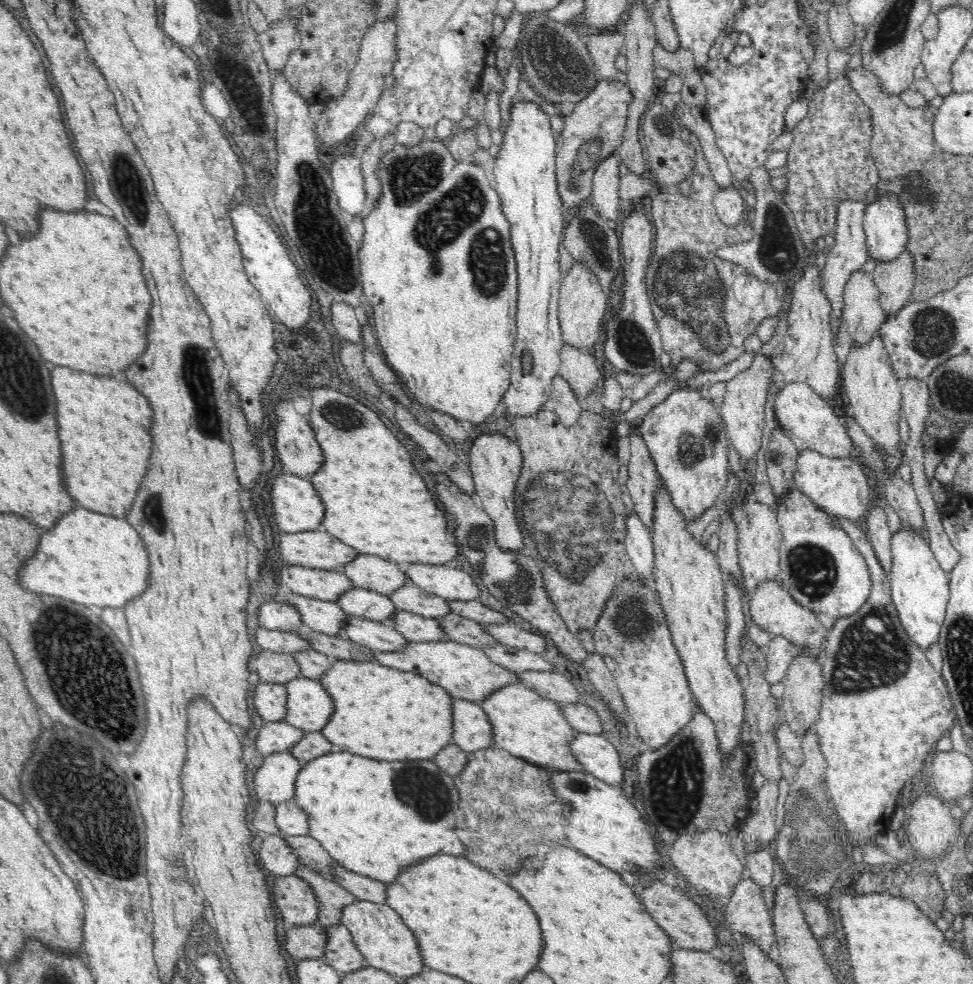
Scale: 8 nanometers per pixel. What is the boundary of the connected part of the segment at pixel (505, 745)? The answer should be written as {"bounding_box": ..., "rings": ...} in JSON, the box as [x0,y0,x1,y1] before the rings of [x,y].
{"bounding_box":[480,682,586,773],"rings":[[[518,682],[491,692],[480,704],[490,721],[494,746],[544,770],[586,773],[569,747],[576,730],[566,721],[560,703],[540,696]]]}

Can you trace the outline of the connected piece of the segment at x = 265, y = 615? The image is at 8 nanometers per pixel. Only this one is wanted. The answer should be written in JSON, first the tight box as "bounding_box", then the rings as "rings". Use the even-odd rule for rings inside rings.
{"bounding_box":[257,600,310,634],"rings":[[[270,600],[261,604],[258,608],[257,618],[260,626],[268,630],[297,632],[298,634],[310,630],[302,622],[297,608],[285,602]]]}

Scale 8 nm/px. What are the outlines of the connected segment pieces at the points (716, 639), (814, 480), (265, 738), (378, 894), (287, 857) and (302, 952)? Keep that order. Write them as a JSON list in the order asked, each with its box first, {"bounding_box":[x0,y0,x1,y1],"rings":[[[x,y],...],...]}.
[{"bounding_box":[651,480,745,756],"rings":[[[659,480],[658,486],[659,492],[655,495],[651,537],[655,561],[653,580],[659,594],[659,603],[664,611],[674,646],[681,658],[695,704],[701,708],[702,713],[712,719],[721,754],[730,756],[732,750],[738,744],[743,743],[740,732],[742,732],[742,722],[745,721],[745,708],[743,685],[738,679],[734,667],[726,659],[726,651],[724,651],[728,622],[724,605],[725,580],[723,572],[715,554],[701,545],[700,541],[697,542],[688,532],[686,522],[689,520],[672,505],[672,497],[666,491],[666,486],[663,486],[661,480]]]},{"bounding_box":[793,450,874,522],"rings":[[[802,450],[796,464],[797,470],[793,476],[794,487],[810,497],[826,513],[854,522],[872,507],[874,502],[866,481],[866,474],[862,466],[856,464],[854,460],[849,460],[848,457],[830,458],[815,451]]]},{"bounding_box":[256,720,304,756],"rings":[[[284,720],[264,722],[256,736],[256,748],[264,756],[275,752],[288,751],[303,737],[303,734],[304,731]]]},{"bounding_box":[331,863,386,905],"rings":[[[338,863],[334,864],[332,868],[331,879],[351,892],[358,900],[386,905],[386,886],[382,886],[384,883],[378,880],[350,872]]]},{"bounding_box":[258,835,302,877],"rings":[[[263,835],[262,844],[258,848],[258,858],[262,866],[276,877],[294,875],[296,869],[302,865],[281,835]]]},{"bounding_box":[284,922,326,959],"rings":[[[318,922],[304,927],[286,928],[284,950],[296,959],[320,959],[326,950],[326,930]]]}]

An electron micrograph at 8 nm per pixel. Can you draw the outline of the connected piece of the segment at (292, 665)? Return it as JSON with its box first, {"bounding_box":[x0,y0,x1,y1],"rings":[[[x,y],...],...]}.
{"bounding_box":[249,649,301,685],"rings":[[[263,649],[252,658],[249,668],[258,672],[264,683],[285,685],[289,680],[301,676],[300,667],[292,654]]]}

